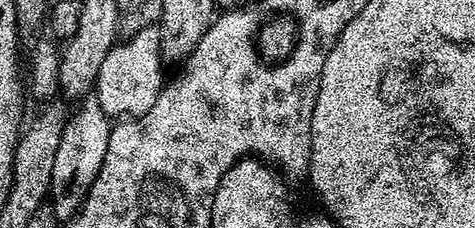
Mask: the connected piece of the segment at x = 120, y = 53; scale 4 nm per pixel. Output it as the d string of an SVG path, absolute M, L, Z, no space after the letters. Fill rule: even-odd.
M153 27L138 32L128 40L121 40L102 60L101 70L95 79L94 94L104 112L112 119L131 119L140 117L158 99L166 84L164 77L166 62L160 56L160 31Z

